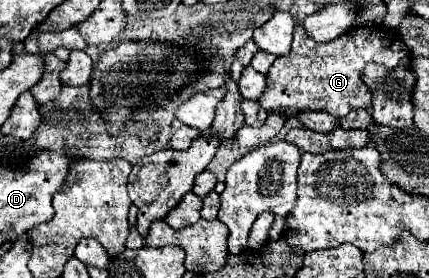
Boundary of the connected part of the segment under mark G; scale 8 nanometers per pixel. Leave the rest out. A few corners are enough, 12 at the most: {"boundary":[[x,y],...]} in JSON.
{"boundary":[[297,21],[257,103],[267,111],[371,107],[367,63],[411,63],[397,29],[315,43]]}

